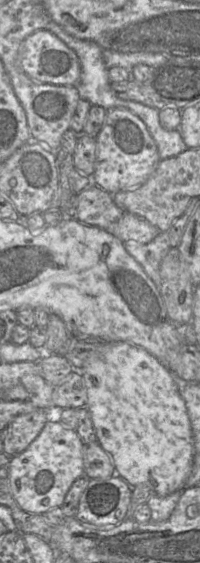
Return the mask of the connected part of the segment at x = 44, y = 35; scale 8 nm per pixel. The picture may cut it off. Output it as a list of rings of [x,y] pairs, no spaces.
[[[46,29],[24,39],[18,50],[18,63],[30,79],[40,83],[75,86],[81,72],[76,53]]]

